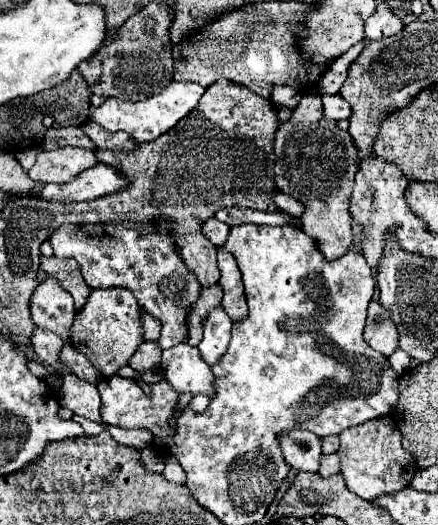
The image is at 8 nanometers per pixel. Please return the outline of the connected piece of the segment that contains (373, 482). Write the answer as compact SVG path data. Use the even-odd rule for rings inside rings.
M371 419L355 429L347 429L339 435L341 439L341 475L355 495L367 501L375 501L381 495L391 495L409 487L419 465L413 453L401 447L401 433L391 419ZM413 467L413 475L411 475Z

